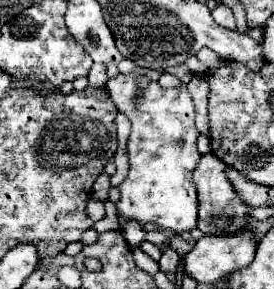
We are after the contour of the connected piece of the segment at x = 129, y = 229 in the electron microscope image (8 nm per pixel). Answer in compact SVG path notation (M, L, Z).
M135 219L127 221L127 223L123 225L123 237L125 237L125 241L127 241L131 247L141 245L141 241L145 239L145 229L143 229L143 223L137 223Z

